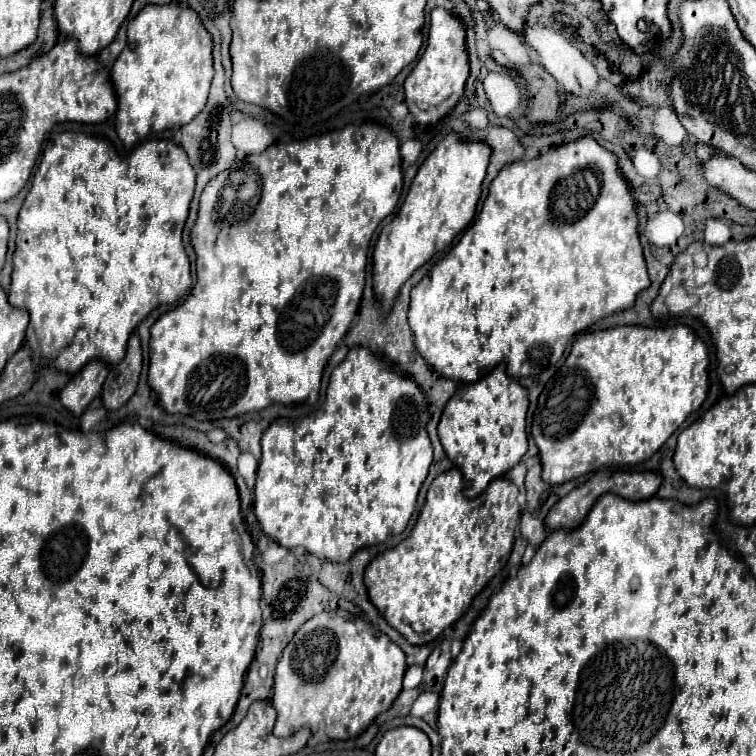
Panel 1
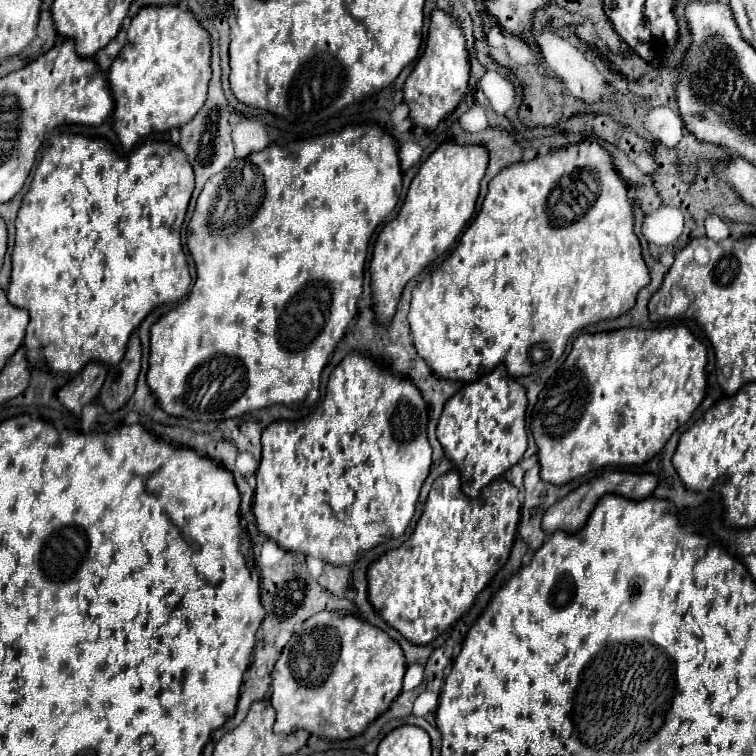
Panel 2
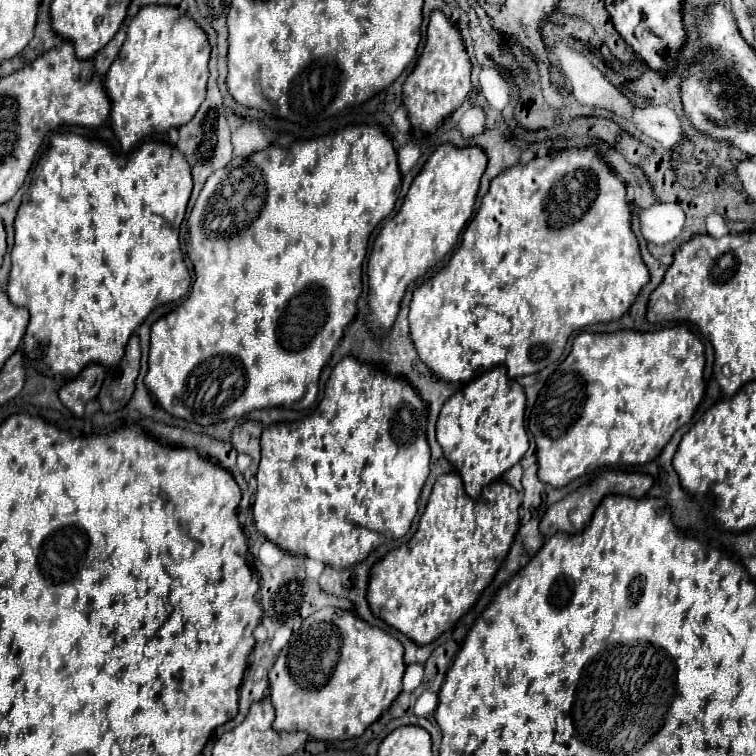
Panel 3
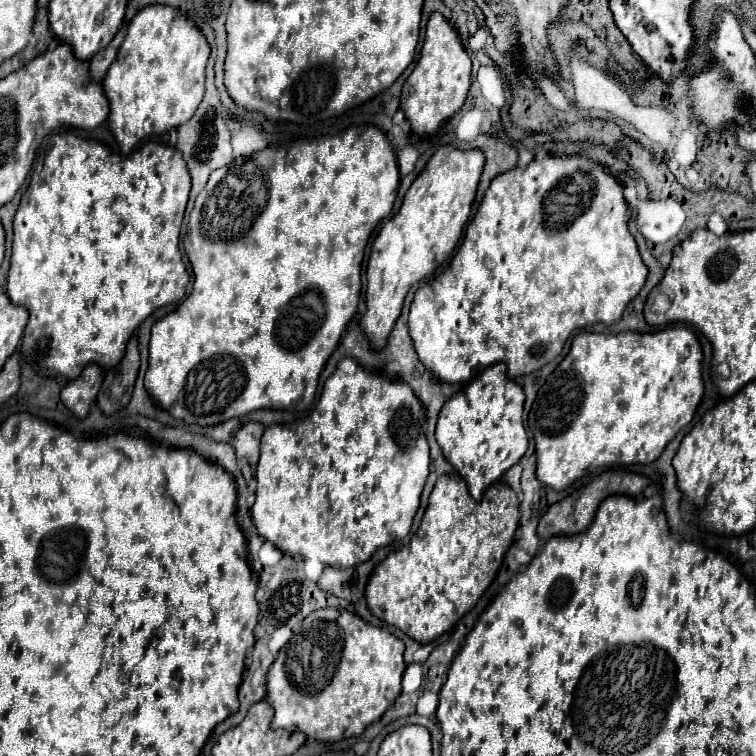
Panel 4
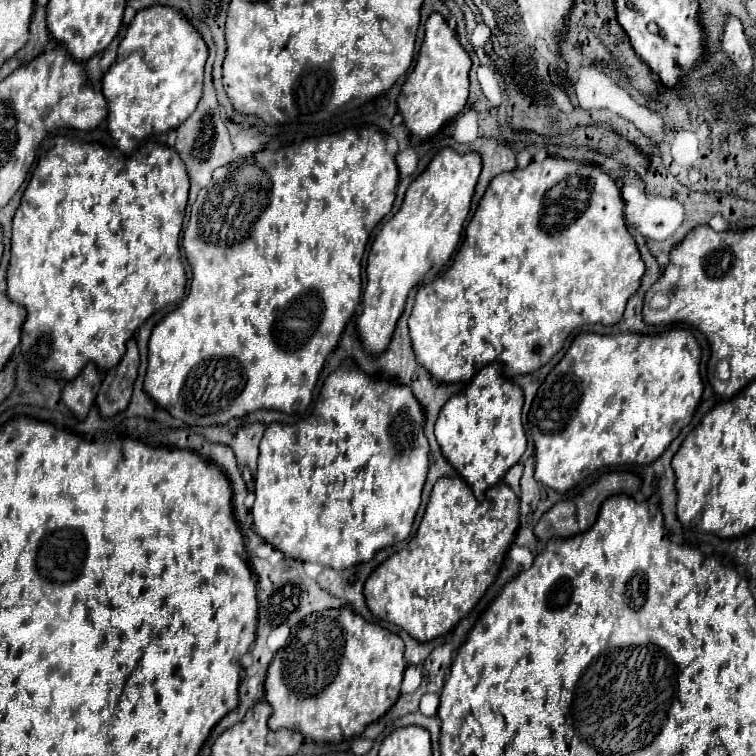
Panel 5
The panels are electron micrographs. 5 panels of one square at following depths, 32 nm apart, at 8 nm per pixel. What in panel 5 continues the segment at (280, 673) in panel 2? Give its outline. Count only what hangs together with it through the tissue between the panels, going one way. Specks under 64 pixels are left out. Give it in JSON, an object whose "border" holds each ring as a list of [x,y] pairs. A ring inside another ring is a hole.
{"border":[[[350,608],[312,612],[292,628],[288,644],[282,646],[268,666],[264,700],[272,706],[268,728],[294,730],[314,742],[342,742],[360,736],[368,724],[386,714],[400,696],[400,682],[406,670],[404,642],[398,634],[374,622],[366,622]]]}

